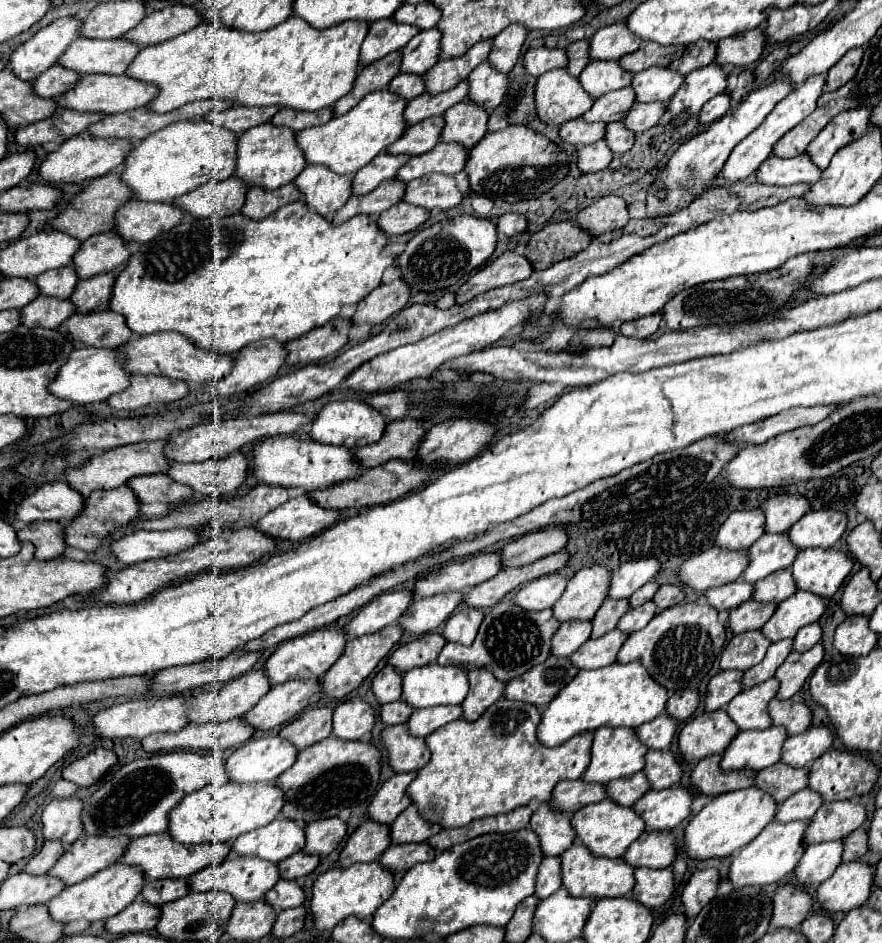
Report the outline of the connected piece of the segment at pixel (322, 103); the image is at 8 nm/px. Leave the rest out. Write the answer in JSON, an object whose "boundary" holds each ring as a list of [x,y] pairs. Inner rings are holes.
{"boundary":[[[290,17],[274,29],[260,33],[240,33],[216,25],[198,25],[184,35],[178,35],[158,45],[144,47],[128,65],[126,75],[136,81],[150,83],[158,89],[158,95],[148,103],[148,109],[154,113],[168,113],[186,103],[202,99],[232,101],[234,105],[250,107],[278,105],[294,111],[318,111],[324,107],[332,107],[340,97],[344,97],[352,89],[358,71],[358,53],[366,31],[368,23],[364,21],[344,21],[340,25],[320,31],[310,27],[300,17]]]}

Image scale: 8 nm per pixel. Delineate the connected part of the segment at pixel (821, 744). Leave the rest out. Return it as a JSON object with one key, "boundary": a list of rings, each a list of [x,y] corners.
{"boundary":[[[810,727],[806,733],[788,737],[782,745],[782,763],[790,767],[808,767],[832,747],[832,731],[828,727]]]}

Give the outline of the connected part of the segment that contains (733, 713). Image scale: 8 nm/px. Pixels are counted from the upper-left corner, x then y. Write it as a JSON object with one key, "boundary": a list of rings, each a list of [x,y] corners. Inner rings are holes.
{"boundary":[[[768,679],[752,689],[740,691],[728,705],[726,713],[728,717],[738,725],[740,731],[762,731],[772,725],[770,715],[766,711],[768,701],[776,695],[776,679]]]}

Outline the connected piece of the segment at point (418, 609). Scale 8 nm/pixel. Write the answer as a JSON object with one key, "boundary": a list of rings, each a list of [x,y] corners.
{"boundary":[[[442,593],[426,599],[416,599],[400,617],[400,627],[406,635],[424,635],[436,631],[460,605],[462,593]]]}

